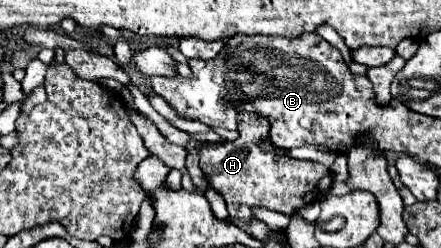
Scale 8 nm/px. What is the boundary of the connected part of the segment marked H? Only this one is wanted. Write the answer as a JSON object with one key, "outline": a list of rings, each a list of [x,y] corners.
{"outline":[[[239,115],[239,139],[235,141],[219,141],[219,143],[205,143],[199,151],[199,167],[203,175],[207,177],[209,185],[225,199],[229,215],[249,221],[249,209],[253,205],[263,205],[271,211],[279,211],[285,215],[291,215],[299,211],[301,207],[319,201],[323,191],[329,191],[333,177],[327,167],[321,167],[311,161],[299,160],[289,157],[287,149],[273,147],[269,151],[261,149],[261,143],[269,139],[269,121],[261,119],[259,115]]]}

